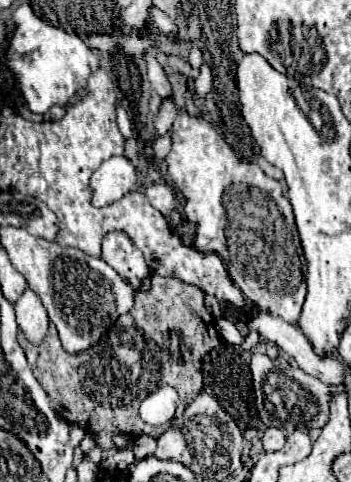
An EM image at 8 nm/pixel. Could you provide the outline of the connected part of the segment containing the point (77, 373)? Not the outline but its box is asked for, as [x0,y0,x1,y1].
[19,275,219,449]

